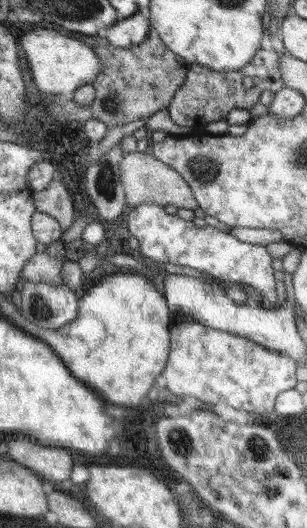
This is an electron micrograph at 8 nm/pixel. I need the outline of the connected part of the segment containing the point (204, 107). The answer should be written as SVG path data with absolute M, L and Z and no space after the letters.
M257 50L248 65L232 72L215 71L199 64L188 67L188 76L167 109L174 123L186 128L190 128L198 121L208 124L226 120L230 110L250 109L261 102L261 96L265 91L275 93L284 88L280 74L279 53L276 50Z

